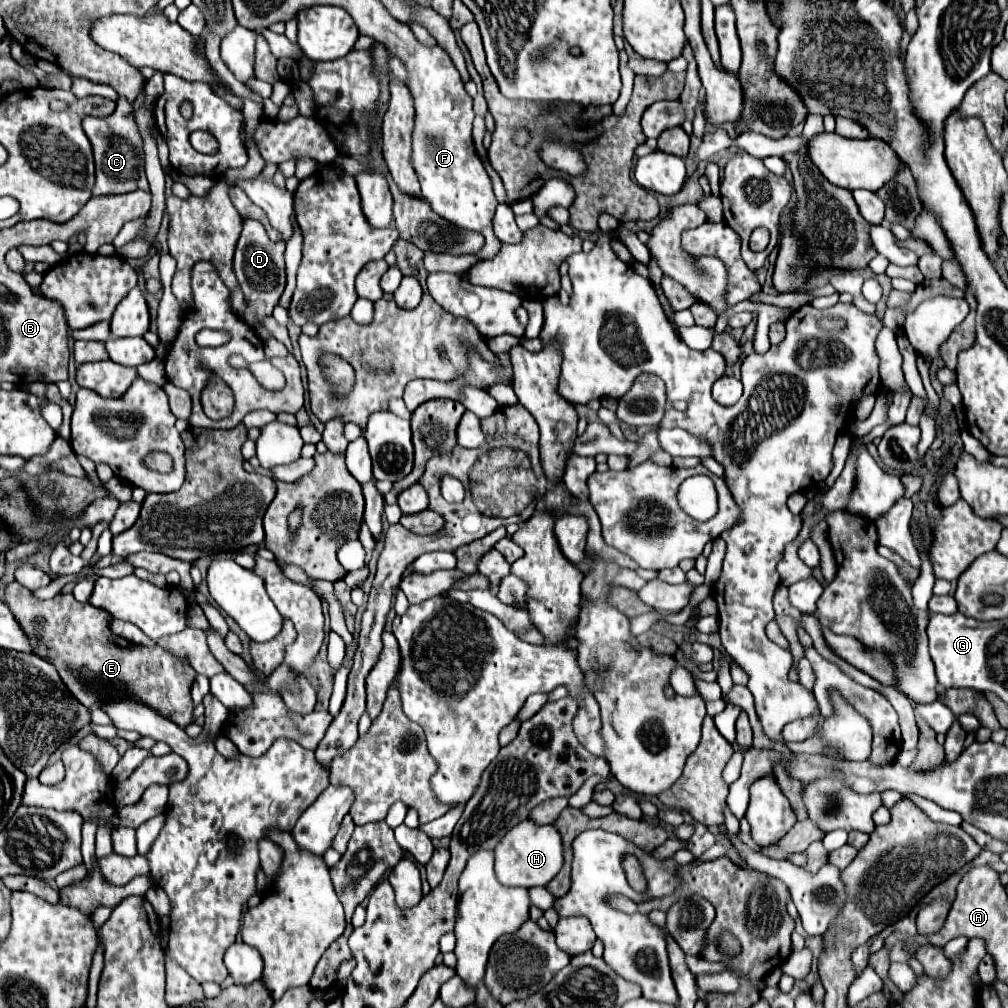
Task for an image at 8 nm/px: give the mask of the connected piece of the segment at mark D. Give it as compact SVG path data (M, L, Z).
M244 220L244 230L240 234L240 240L236 244L236 256L234 256L234 272L240 282L240 288L244 292L246 310L242 314L242 320L256 328L256 320L270 316L280 294L286 286L286 266L284 266L284 242L272 242L266 236L266 230L256 220Z

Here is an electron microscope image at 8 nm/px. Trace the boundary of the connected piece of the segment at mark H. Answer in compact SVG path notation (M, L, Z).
M524 820L522 824L516 824L494 848L496 854L496 878L504 886L522 886L522 888L534 888L534 886L546 886L562 868L564 856L562 856L562 838L560 832L554 826L540 826L532 820Z

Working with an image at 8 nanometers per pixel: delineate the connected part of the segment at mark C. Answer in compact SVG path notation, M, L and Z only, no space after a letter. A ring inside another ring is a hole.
M120 96L114 114L106 118L86 116L82 128L92 144L94 162L96 162L96 184L92 196L110 196L110 194L128 194L134 190L148 190L148 180L144 172L144 138L140 128L136 128L132 104Z

